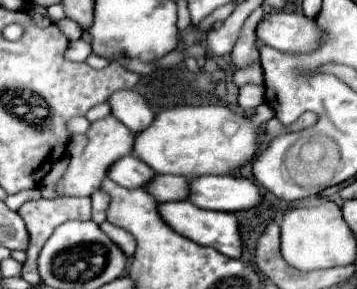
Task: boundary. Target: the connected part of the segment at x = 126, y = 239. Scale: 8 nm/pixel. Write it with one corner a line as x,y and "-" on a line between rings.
104,221
104,223
100,225
100,229
102,229
112,241
116,241
116,245
120,245
120,249
122,249
122,253
124,253
126,257
132,257
132,255
134,255
134,251
136,251
136,241
134,241
134,237
132,237
126,229
116,227
116,225
108,223
108,221

